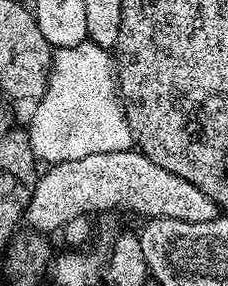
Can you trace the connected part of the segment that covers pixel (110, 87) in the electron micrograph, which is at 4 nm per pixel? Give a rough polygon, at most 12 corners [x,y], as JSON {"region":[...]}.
{"region":[[112,51],[52,53],[40,163],[132,149]]}

